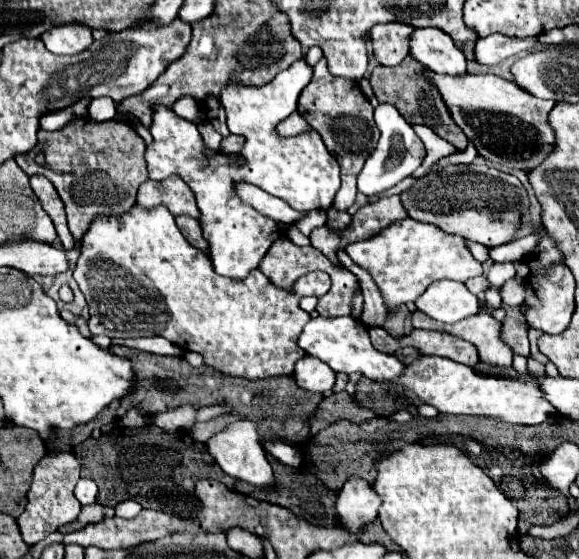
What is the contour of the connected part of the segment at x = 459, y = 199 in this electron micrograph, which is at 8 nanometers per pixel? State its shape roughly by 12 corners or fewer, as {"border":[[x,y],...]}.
{"border":[[449,165],[401,193],[411,219],[487,247],[529,211],[523,183]]}

